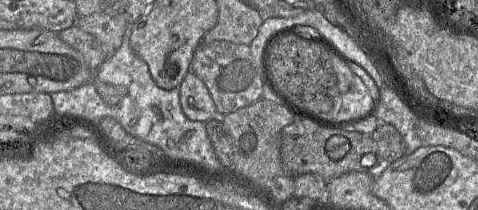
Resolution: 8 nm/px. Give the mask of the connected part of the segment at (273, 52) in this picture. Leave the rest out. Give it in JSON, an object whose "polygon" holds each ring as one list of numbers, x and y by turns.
{"polygon":[[298,35,277,38,270,45,267,55,267,66,273,83,296,105,316,114,324,114,336,106,341,96,328,54,322,45]]}

